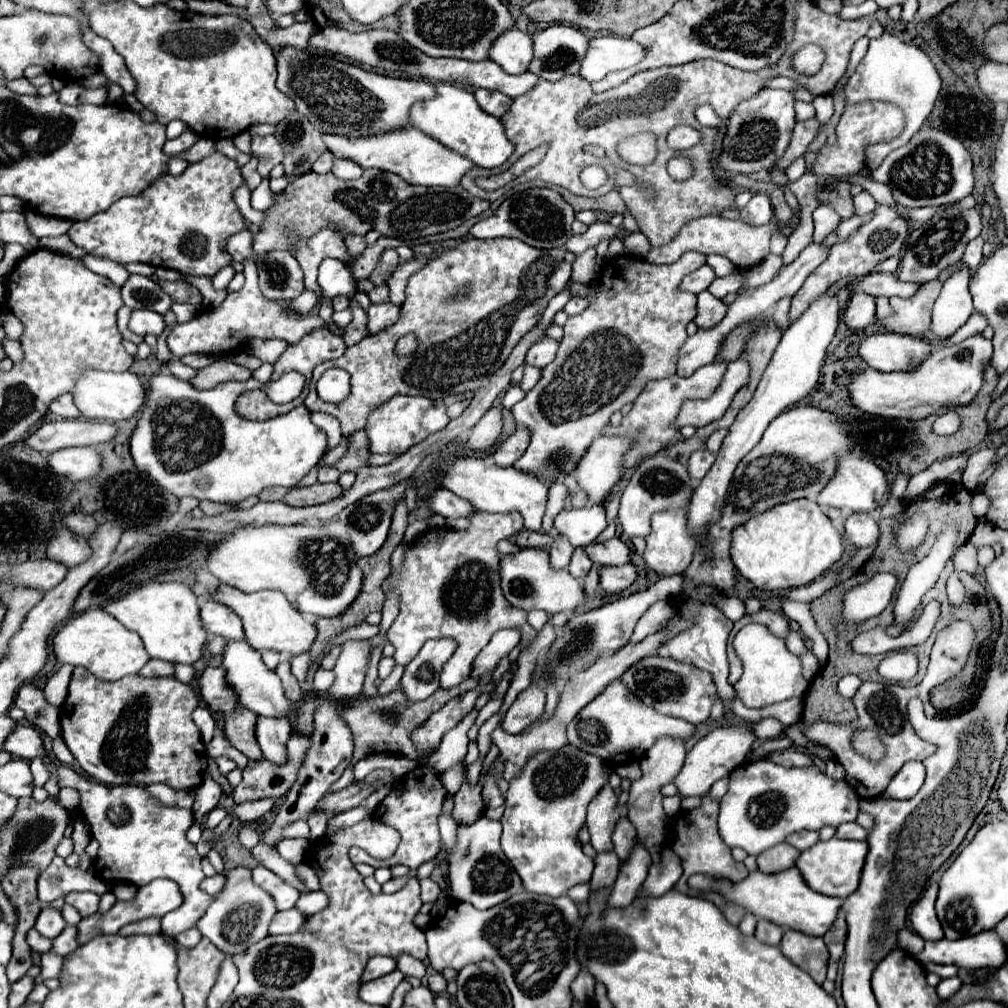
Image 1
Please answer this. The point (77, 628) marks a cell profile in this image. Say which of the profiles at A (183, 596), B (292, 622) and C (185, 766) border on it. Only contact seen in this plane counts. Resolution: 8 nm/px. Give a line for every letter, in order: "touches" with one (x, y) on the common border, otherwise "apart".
A: touches (130, 630)
B: apart
C: touches (102, 679)

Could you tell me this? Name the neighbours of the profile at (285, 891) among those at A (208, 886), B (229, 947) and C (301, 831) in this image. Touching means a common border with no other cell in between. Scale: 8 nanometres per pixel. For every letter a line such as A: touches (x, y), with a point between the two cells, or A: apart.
A: apart
B: touches (264, 890)
C: apart

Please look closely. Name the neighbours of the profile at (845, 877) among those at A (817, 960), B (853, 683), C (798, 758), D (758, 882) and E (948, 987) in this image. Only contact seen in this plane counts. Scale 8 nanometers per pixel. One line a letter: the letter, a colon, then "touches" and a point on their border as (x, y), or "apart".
A: apart
B: apart
C: apart
D: touches (814, 889)
E: apart

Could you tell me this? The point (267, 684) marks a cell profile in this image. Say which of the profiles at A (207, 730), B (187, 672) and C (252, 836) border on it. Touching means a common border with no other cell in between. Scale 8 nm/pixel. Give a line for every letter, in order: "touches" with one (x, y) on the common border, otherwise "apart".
A: apart
B: apart
C: apart

